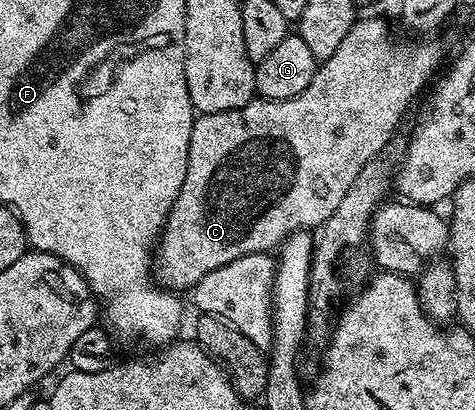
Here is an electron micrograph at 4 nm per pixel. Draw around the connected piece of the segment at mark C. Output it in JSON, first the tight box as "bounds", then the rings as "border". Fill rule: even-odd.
{"bounds":[154,16,440,290],"border":[[[368,16],[365,20],[364,17],[357,19],[356,24],[350,26],[350,34],[342,38],[338,50],[334,50],[334,54],[330,54],[330,58],[326,58],[317,67],[314,78],[310,78],[310,86],[306,86],[302,94],[285,100],[254,98],[244,108],[197,115],[192,121],[190,130],[190,154],[186,162],[186,182],[182,182],[182,190],[178,190],[174,206],[164,224],[164,230],[160,233],[158,263],[154,268],[155,279],[169,290],[181,290],[180,288],[191,290],[197,282],[206,278],[206,274],[210,274],[210,270],[218,270],[218,266],[226,266],[226,262],[234,262],[234,258],[242,258],[251,252],[268,252],[275,249],[292,232],[319,229],[320,225],[326,222],[326,218],[330,218],[330,214],[338,210],[338,202],[342,202],[354,178],[362,174],[366,162],[373,160],[397,135],[396,127],[399,126],[404,111],[411,106],[412,99],[427,86],[428,79],[432,75],[433,77],[437,75],[436,67],[440,64],[439,46],[431,44],[428,41],[431,39],[428,38],[408,39],[412,40],[395,40],[388,33],[387,22],[379,20],[376,16]]]}

